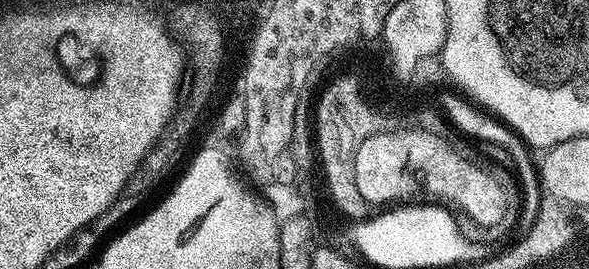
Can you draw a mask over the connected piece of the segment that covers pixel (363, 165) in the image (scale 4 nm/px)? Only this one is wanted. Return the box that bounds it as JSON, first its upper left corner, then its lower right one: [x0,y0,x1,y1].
[354,127,505,226]

